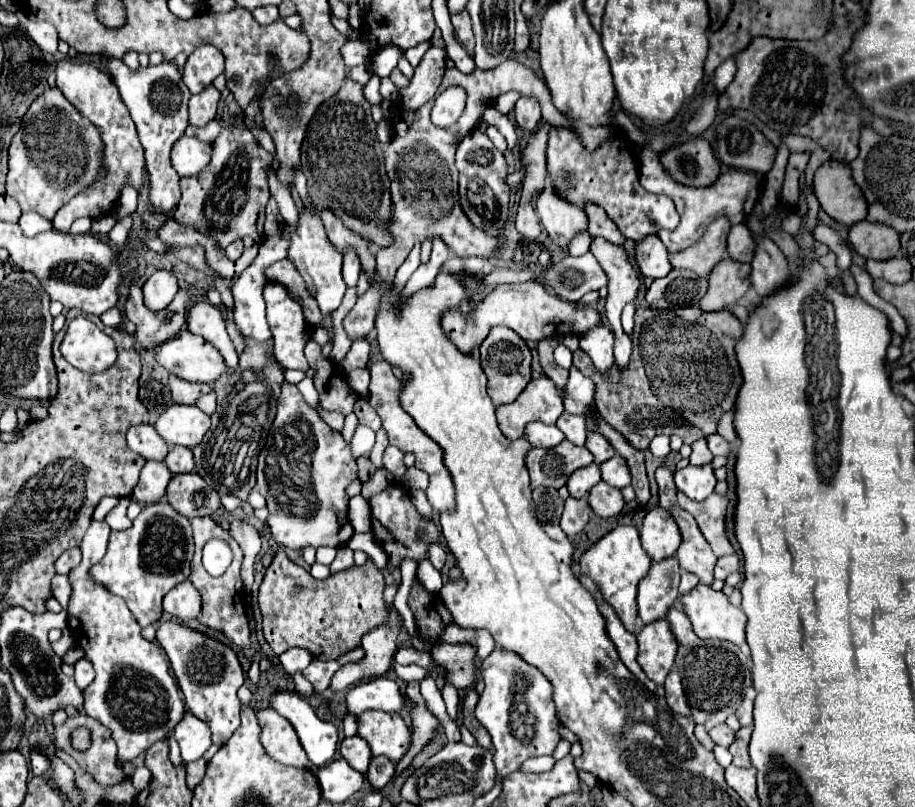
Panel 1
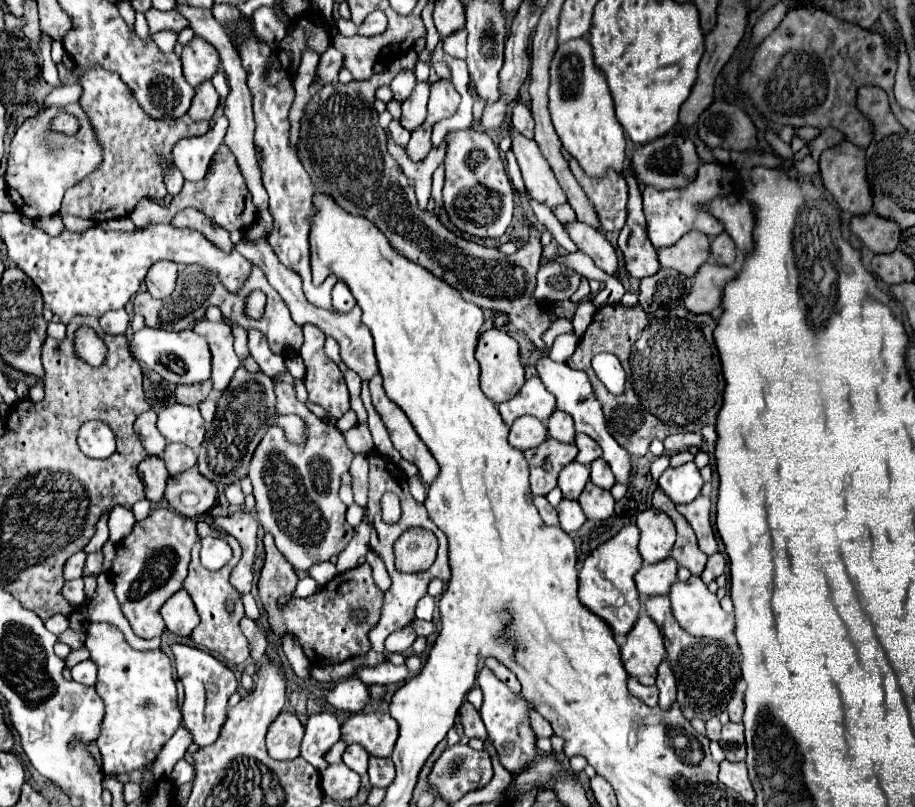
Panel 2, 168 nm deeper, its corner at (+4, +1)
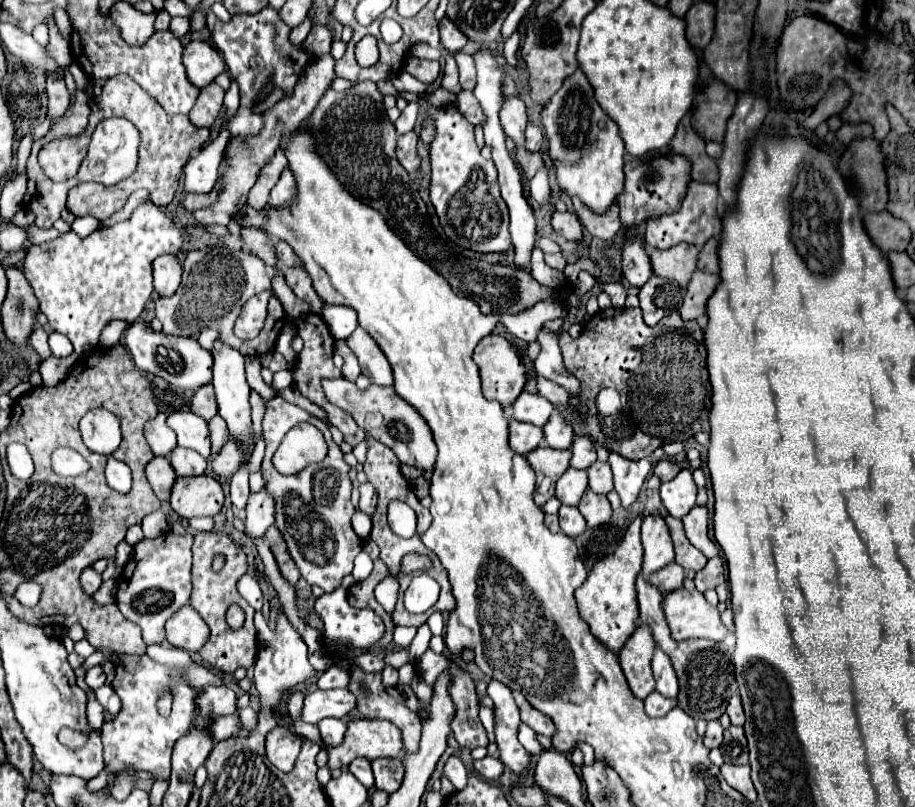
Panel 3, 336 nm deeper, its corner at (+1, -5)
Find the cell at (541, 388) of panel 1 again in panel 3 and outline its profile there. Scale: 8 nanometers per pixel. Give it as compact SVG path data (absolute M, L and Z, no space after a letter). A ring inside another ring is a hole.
M523 392L513 404L513 418L535 426L545 426L551 412L553 412L551 402L539 394Z

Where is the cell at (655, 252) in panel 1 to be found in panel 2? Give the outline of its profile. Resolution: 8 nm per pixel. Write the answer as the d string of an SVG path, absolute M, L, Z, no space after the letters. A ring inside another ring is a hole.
M624 170L624 178L628 184L628 220L618 236L618 246L626 260L626 270L634 278L646 278L660 270L658 252L648 240L646 232L646 216L642 212L642 196L640 186L630 170Z

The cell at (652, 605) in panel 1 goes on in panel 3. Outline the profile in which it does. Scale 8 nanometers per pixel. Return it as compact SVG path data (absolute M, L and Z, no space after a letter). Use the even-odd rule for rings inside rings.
M671 562L669 566L665 566L663 570L657 570L649 576L649 580L653 582L653 586L657 586L657 590L661 590L663 594L665 592L671 592L671 590L677 590L683 586L683 580L685 580L685 570Z

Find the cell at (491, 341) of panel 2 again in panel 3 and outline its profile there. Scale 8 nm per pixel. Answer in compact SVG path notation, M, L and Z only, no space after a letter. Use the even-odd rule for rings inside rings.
M497 334L485 336L477 344L473 360L479 366L479 374L481 374L481 382L483 382L483 396L487 400L499 402L503 408L511 406L517 400L517 396L523 392L523 386L527 382L527 374L525 374L527 370L525 370L525 366L521 362L521 356L509 344L509 340L503 338L503 336L497 336Z

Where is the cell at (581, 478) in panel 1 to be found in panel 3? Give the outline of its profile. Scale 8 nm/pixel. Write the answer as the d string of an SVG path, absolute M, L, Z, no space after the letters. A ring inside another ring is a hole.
M569 468L555 486L555 498L565 506L577 506L581 494L587 490L587 472Z

